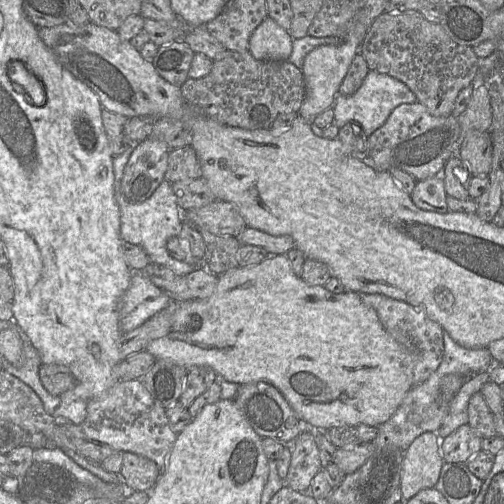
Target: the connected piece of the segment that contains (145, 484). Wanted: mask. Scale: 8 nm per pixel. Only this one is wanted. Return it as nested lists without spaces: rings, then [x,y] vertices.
[[[124,452],[119,474],[129,490],[150,492],[160,477],[161,470],[155,462],[144,456]]]

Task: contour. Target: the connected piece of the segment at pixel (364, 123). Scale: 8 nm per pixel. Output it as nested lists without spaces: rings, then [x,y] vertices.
[[[369,70],[361,87],[352,95],[338,94],[331,108],[334,109],[334,120],[338,128],[352,122],[357,122],[369,137],[388,119],[391,112],[401,104],[418,101],[416,95],[402,81],[374,70]]]

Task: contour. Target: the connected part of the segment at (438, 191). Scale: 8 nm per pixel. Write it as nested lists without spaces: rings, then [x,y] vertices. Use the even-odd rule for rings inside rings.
[[[441,175],[416,182],[411,200],[420,209],[437,213],[449,211],[445,182]]]

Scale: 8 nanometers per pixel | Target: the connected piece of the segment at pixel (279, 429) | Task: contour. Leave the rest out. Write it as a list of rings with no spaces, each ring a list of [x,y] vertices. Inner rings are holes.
[[[260,381],[251,384],[239,384],[233,400],[254,431],[262,438],[269,437],[289,446],[306,428],[281,392],[270,383]]]

